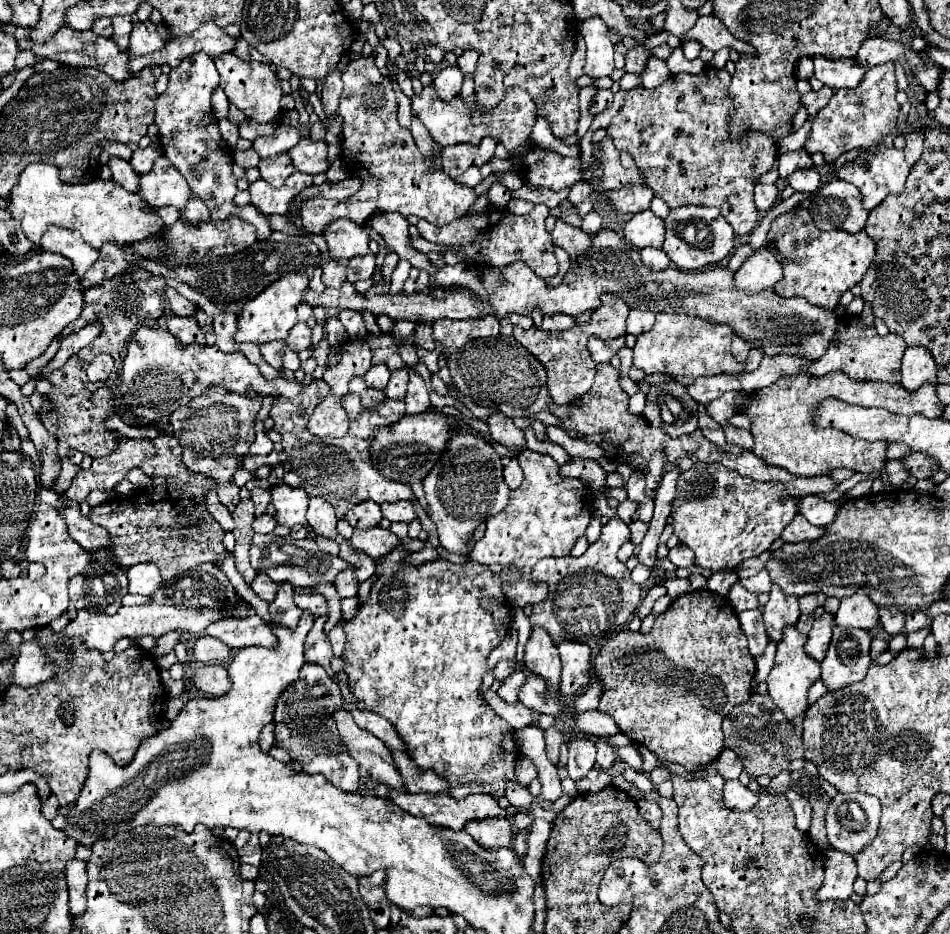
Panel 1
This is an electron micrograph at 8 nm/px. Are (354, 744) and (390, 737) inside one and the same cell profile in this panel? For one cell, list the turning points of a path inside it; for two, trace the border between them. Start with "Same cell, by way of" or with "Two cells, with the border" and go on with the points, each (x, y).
Two cells, with the border (342, 707), (353, 715), (359, 728), (379, 738), (391, 751)

